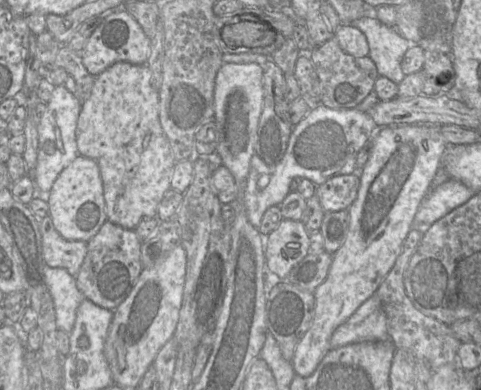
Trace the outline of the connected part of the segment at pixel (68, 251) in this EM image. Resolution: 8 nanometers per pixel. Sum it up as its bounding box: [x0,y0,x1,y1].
[38,215,88,277]

